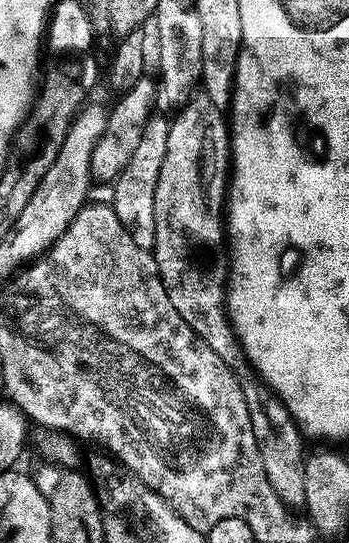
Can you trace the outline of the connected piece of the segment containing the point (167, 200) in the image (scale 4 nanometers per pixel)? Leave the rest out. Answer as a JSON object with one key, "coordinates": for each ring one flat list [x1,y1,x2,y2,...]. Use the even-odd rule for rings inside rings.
{"coordinates":[[196,92,185,105,178,107,176,118,170,119,171,127,169,128,169,144,165,144,165,160,161,160,161,176,157,176,157,192,153,192,153,220,155,221,155,248,154,255,157,260,157,268,161,280,165,284,165,292,169,292,169,300,173,300,173,308,177,308,177,312,181,312,181,320,185,320,185,324,189,324,189,328,201,340,205,340,205,344,209,344,209,348,213,348,213,352,217,352,217,356,221,356,221,360,225,360,228,364,235,364,240,361,241,347,239,339,235,336,235,330,231,327,231,319,227,317,227,307,225,305,225,287,229,277,229,270,226,265,219,266,219,261,224,261,225,254,219,249,225,246,225,199,229,193,229,155,231,153,231,142,229,139,229,124,225,119,224,111,217,104,213,104,213,100,209,98,207,93]]}

